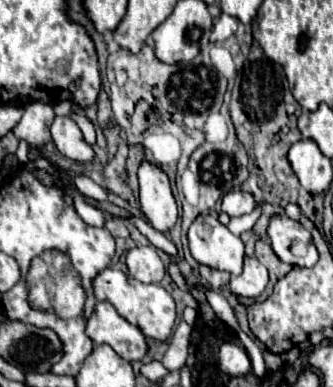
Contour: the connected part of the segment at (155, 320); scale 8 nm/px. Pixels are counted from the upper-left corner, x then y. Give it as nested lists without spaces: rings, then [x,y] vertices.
[[[104,268],[92,280],[92,286],[94,286],[94,296],[98,300],[108,300],[124,320],[138,326],[144,334],[148,334],[150,340],[166,342],[170,338],[176,320],[176,304],[170,292],[164,290],[160,284],[142,284],[116,268]]]

